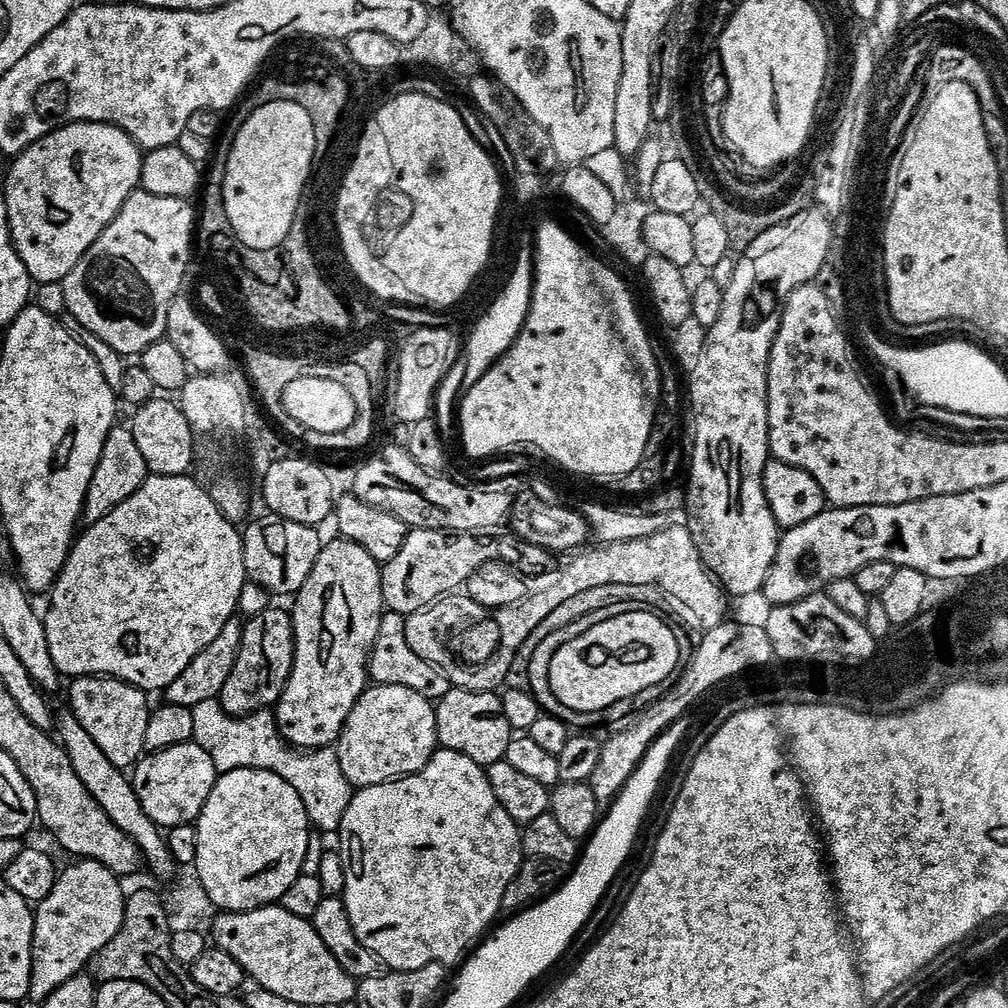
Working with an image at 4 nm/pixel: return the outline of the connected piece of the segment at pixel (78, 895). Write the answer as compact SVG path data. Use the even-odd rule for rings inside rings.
M80 860L73 868L59 873L53 892L45 901L38 904L36 913L36 933L34 934L34 966L30 980L29 997L43 1002L50 994L57 992L70 978L81 975L91 965L93 958L122 930L126 892L120 889L121 881L106 866L96 860Z

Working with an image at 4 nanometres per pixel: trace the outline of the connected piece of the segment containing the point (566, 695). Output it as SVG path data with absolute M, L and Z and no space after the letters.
M633 610L630 614L593 624L590 630L586 630L586 634L582 634L582 638L566 642L566 646L562 646L558 654L554 654L550 662L552 693L575 712L603 713L610 706L614 706L614 702L622 702L626 698L642 694L642 690L650 690L650 686L671 681L681 667L682 654L678 650L678 638L673 625L668 625L664 619L663 615L651 610Z

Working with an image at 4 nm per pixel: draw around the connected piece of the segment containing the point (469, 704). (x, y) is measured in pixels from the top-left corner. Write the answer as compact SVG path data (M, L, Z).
M453 687L435 705L436 709L436 739L440 748L449 748L452 752L462 754L470 758L474 763L487 766L504 759L510 742L514 739L514 733L510 722L506 722L500 696L495 691L474 692L467 687Z

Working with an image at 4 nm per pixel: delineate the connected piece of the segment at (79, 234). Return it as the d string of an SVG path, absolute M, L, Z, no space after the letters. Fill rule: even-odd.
M65 124L38 142L34 142L29 148L25 148L19 156L11 161L11 164L12 169L8 172L8 181L2 188L2 194L6 198L8 207L8 225L12 231L12 244L16 247L16 253L22 258L26 270L32 275L33 281L37 285L59 285L68 277L70 270L74 270L74 266L78 266L78 262L84 257L86 250L90 250L90 246L94 246L94 242L104 233L106 226L110 226L110 222L120 213L124 203L132 197L132 193L140 188L144 156L140 145L134 143L124 131L115 128L113 124Z

